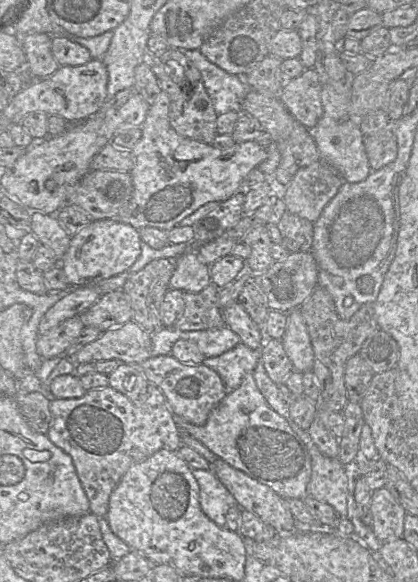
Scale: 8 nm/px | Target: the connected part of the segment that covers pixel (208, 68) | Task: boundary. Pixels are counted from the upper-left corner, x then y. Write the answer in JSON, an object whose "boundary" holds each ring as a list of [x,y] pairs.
{"boundary":[[[179,49],[189,59],[201,74],[201,79],[207,94],[209,95],[216,113],[240,112],[241,105],[250,91],[250,87],[243,80],[243,76],[230,74],[217,65],[210,62],[199,50]]]}

